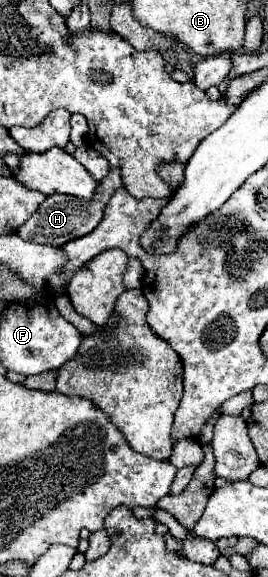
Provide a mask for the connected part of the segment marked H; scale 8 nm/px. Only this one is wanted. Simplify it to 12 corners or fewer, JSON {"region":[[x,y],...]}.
{"region":[[111,170],[93,198],[51,194],[17,230],[61,246],[93,232],[121,188]]}

